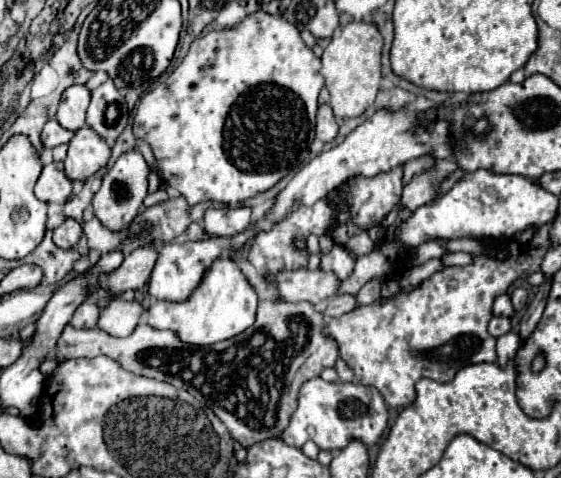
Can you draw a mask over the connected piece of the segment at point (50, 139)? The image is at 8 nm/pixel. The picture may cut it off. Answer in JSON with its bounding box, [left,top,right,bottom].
[42,119,74,149]

